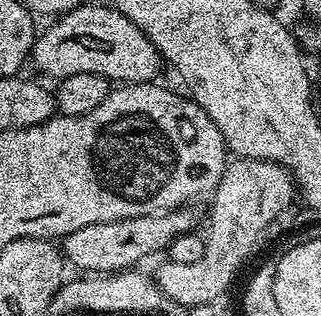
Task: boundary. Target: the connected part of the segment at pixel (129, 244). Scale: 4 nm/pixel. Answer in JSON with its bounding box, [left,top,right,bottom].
[62,205,196,273]

